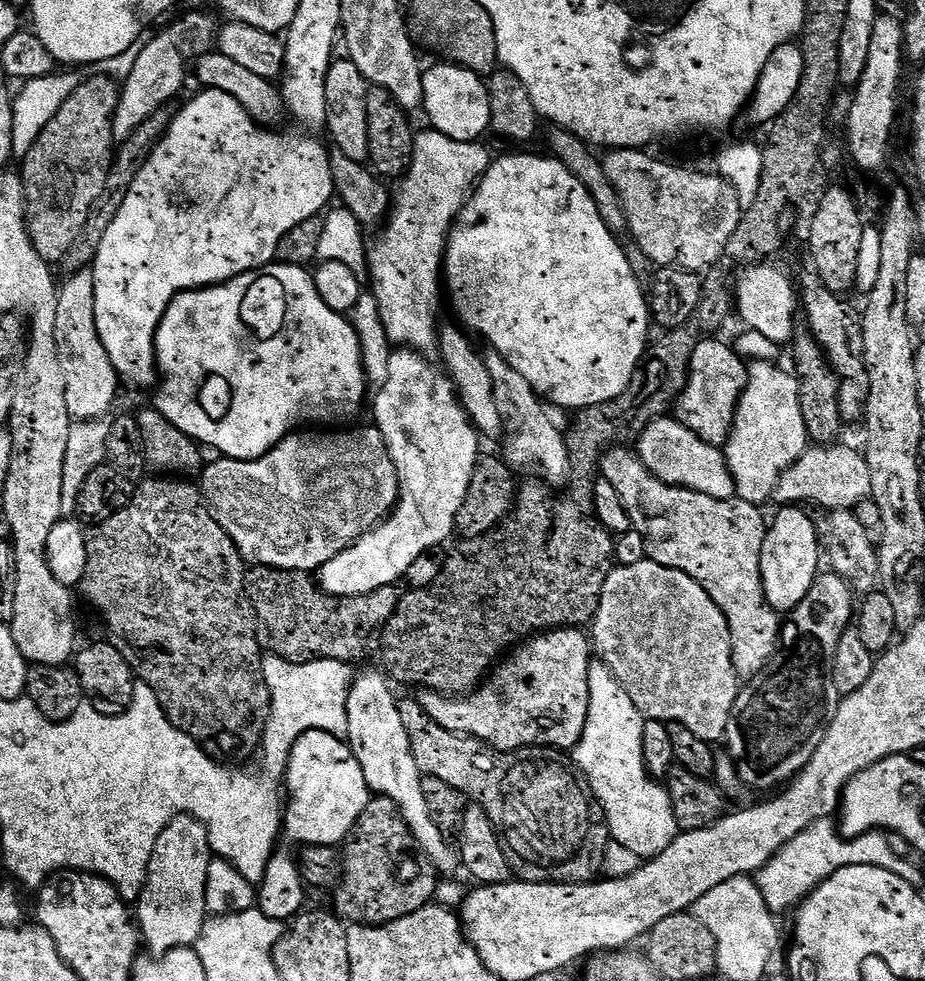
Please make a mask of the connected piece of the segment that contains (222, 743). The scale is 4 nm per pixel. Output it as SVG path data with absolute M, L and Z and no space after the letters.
M152 478L145 479L144 485L137 487L132 494L132 501L118 514L110 518L99 521L95 525L93 532L87 533L86 542L86 574L80 581L79 591L84 591L84 596L88 599L88 604L104 619L104 628L108 631L107 639L130 662L133 672L139 683L150 686L166 714L166 718L175 728L182 730L194 742L198 742L201 748L213 758L228 758L224 756L248 756L259 749L266 730L266 722L272 713L272 699L270 690L266 686L264 677L264 657L265 653L258 642L256 633L256 611L252 609L252 601L246 591L246 565L244 559L240 557L240 551L236 549L236 544L214 522L210 510L204 505L204 495L200 493L199 487L195 483L185 482L180 478Z

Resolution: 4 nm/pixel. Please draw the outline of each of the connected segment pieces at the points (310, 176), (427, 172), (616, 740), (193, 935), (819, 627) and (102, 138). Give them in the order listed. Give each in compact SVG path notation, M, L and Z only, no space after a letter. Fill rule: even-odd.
M200 90L200 93L172 117L172 125L168 133L161 138L159 144L150 154L146 166L138 170L138 178L134 178L134 186L130 186L130 194L126 194L126 202L122 202L122 210L118 210L118 218L110 222L102 237L102 246L98 246L98 254L90 265L94 278L94 311L97 318L97 330L106 352L113 362L114 370L119 379L126 385L133 384L136 388L148 388L157 383L158 369L156 366L156 327L162 322L170 302L180 292L188 292L192 288L210 288L213 284L224 284L247 272L254 272L265 264L276 260L278 242L282 242L289 230L294 230L298 222L306 222L306 218L319 216L333 203L332 161L329 149L324 149L316 140L306 136L279 136L276 130L267 130L246 114L244 107L230 94L222 94L222 90Z
M427 131L415 137L412 164L399 181L400 209L383 225L380 240L371 241L368 248L367 279L372 280L370 293L377 300L378 314L391 343L432 358L438 352L432 295L442 272L448 233L491 164L492 154L479 141L455 141L438 131Z
M594 662L590 666L588 689L590 710L586 726L582 730L582 738L574 749L574 759L579 775L588 781L596 800L604 807L604 818L608 821L608 830L615 842L609 842L604 851L603 875L617 880L634 874L634 870L640 868L642 858L651 858L666 850L666 846L670 846L670 842L674 842L674 838L680 835L682 830L674 818L667 787L653 779L644 761L646 741L643 738L643 726L646 721L634 706L634 702L630 702L630 694L626 694L618 678L614 678L614 674L602 662Z
M190 815L176 816L158 834L158 842L152 844L152 857L148 863L148 873L140 899L134 904L134 919L142 937L142 944L151 955L159 958L175 948L195 945L202 934L204 924L210 919L206 906L206 874L210 870L214 853L210 846L208 831L203 822Z
M831 570L817 575L814 586L810 586L810 594L806 594L806 598L802 598L802 602L798 602L796 609L790 613L790 618L783 621L780 629L779 648L776 655L768 661L768 664L760 673L747 681L747 683L741 687L739 694L736 695L734 710L730 714L728 728L724 731L723 743L725 745L728 744L728 748L726 748L727 755L731 756L736 762L736 772L740 775L741 785L748 787L749 784L752 788L777 787L776 789L779 789L781 786L787 785L789 782L795 780L796 775L810 762L814 750L818 750L818 742L822 742L822 738L826 734L826 730L830 726L830 722L834 718L834 714L838 710L842 699L834 686L834 653L838 650L838 638L842 638L842 634L853 623L854 600L852 604L852 599L854 599L854 593L841 576L836 575L836 573Z
M99 75L85 79L77 86L22 158L28 230L38 254L49 262L63 261L70 246L74 246L110 174L114 155L114 114L118 110L120 88L115 79Z

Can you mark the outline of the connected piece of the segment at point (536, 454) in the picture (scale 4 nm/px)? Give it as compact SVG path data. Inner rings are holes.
M489 351L484 356L484 362L494 384L498 410L504 415L506 439L503 441L503 459L513 469L521 468L522 471L528 472L524 474L535 474L549 486L567 485L572 474L568 441L565 433L559 432L555 422L548 417L549 409L542 403L541 397L536 395L530 382L526 382L526 378L522 378L522 374L518 374L518 370L514 370L514 366L506 363L496 352Z

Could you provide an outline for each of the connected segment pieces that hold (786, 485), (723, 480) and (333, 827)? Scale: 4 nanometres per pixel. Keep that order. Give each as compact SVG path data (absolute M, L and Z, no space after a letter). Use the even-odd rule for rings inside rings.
M812 446L807 452L803 452L790 466L781 474L780 481L776 487L775 503L780 506L809 506L808 504L821 504L821 509L831 510L833 508L855 509L859 500L871 497L870 467L865 457L855 452L852 448L838 448L839 446Z
M661 418L650 422L650 426L639 433L634 448L646 470L662 482L706 494L706 498L730 500L736 496L736 483L723 451L702 442L702 438L698 438L698 434L690 431L680 420Z
M323 728L304 732L294 742L286 773L286 792L292 797L289 800L287 797L282 812L282 832L296 846L343 845L370 799L366 774L362 774L358 758L354 758L352 749L339 735Z

